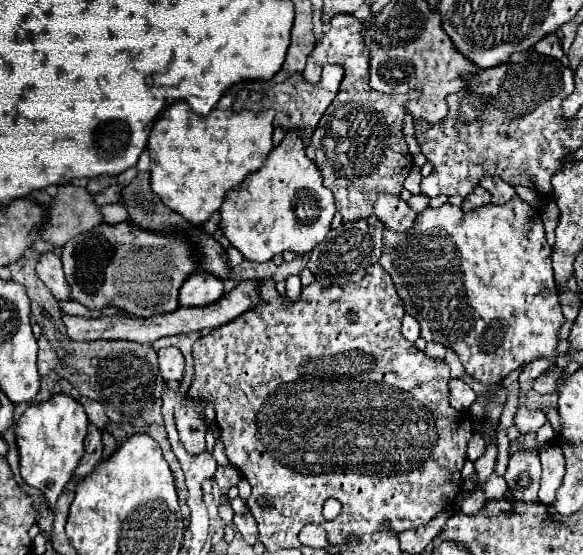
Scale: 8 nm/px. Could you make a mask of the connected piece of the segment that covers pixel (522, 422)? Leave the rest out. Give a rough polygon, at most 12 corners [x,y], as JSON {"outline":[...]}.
{"outline":[[517,407],[515,425],[521,433],[547,423],[545,413]]}

